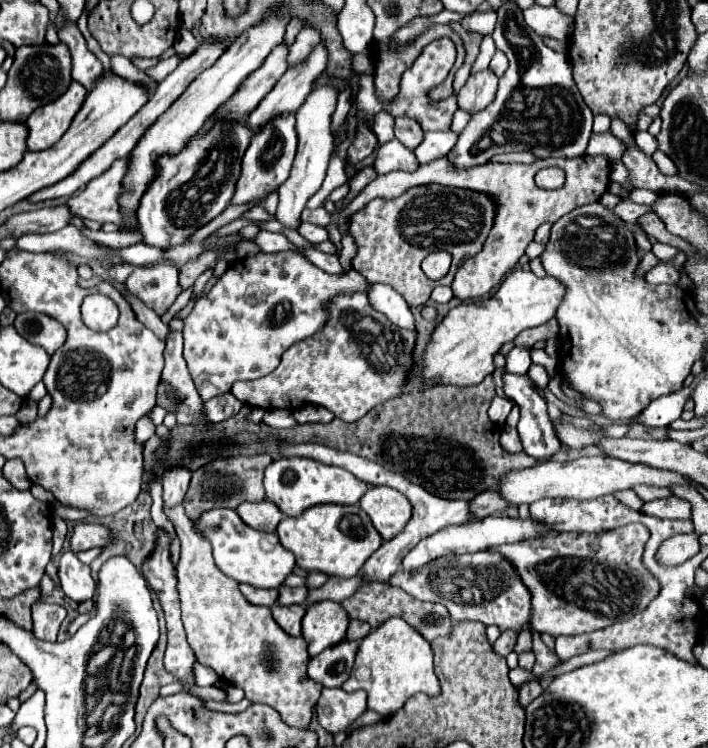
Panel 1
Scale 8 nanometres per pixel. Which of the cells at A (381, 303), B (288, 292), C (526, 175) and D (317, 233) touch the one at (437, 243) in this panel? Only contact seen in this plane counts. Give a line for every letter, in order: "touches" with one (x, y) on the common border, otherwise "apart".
A: touches (395, 291)
B: touches (361, 274)
C: touches (422, 185)
D: apart

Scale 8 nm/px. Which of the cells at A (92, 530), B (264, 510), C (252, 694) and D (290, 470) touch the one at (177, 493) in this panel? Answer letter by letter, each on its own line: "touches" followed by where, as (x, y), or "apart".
A: apart
B: apart
C: touches (172, 505)
D: apart

